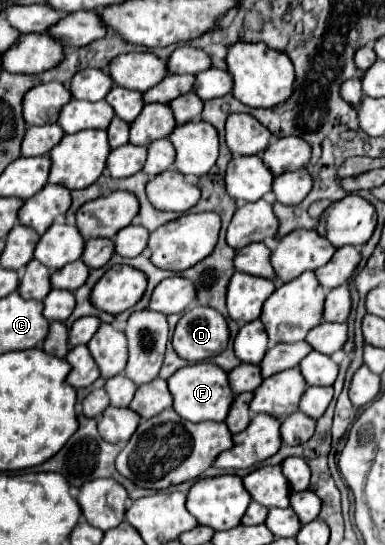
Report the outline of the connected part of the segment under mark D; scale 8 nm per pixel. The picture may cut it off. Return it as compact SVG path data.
M196 306L178 320L172 346L180 358L200 362L220 354L228 344L228 336L228 324L222 314L206 306Z

